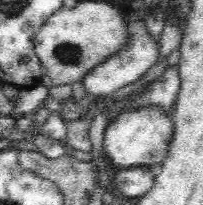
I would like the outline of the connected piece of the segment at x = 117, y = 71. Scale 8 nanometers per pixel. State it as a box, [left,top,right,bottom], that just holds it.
[83,16,159,98]

